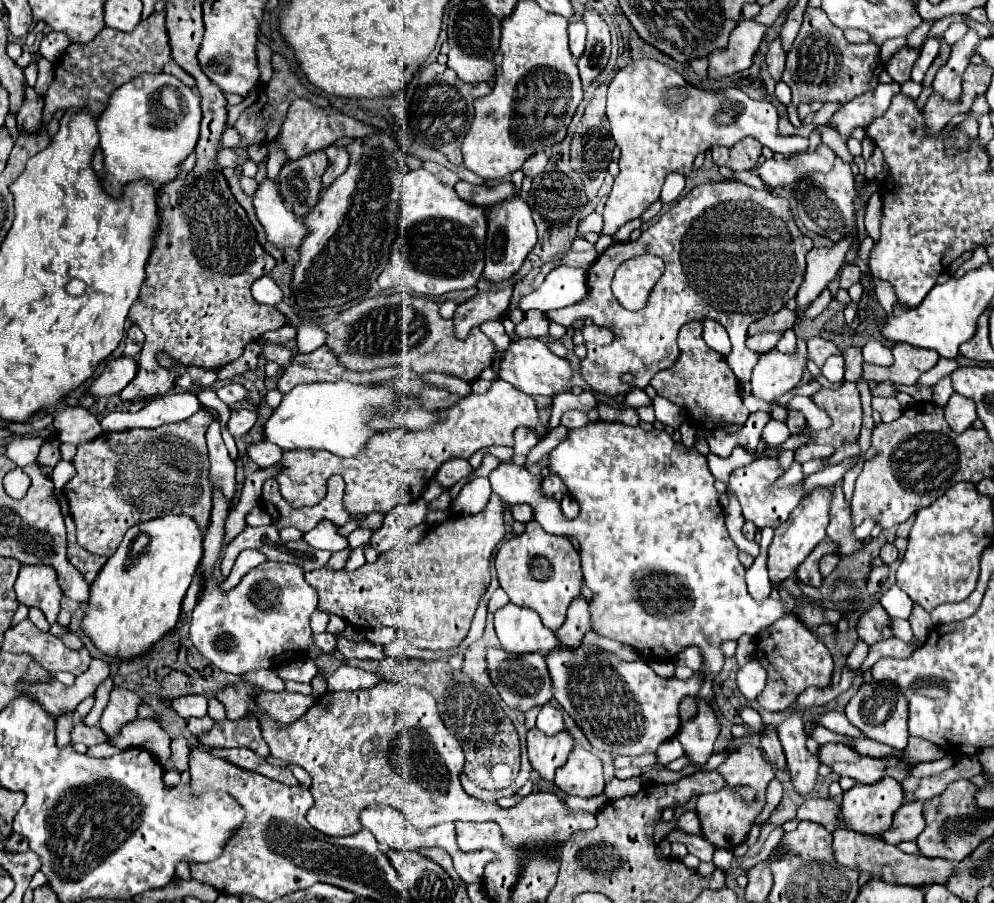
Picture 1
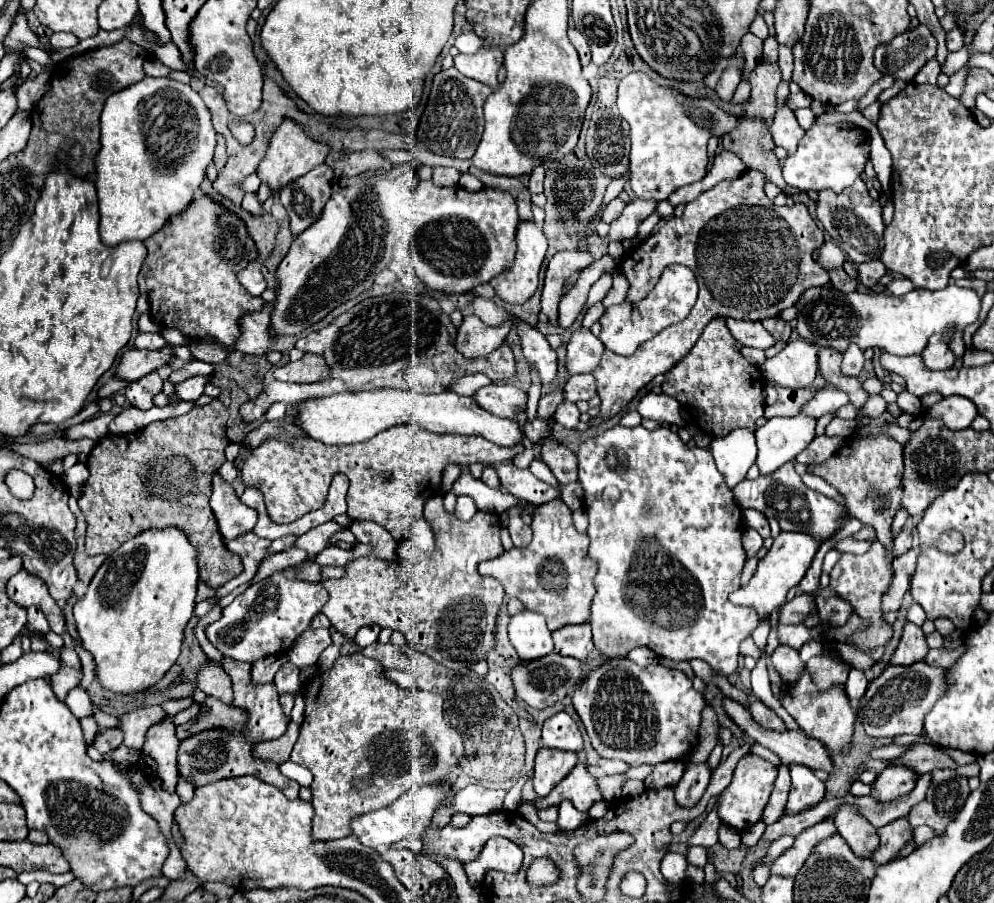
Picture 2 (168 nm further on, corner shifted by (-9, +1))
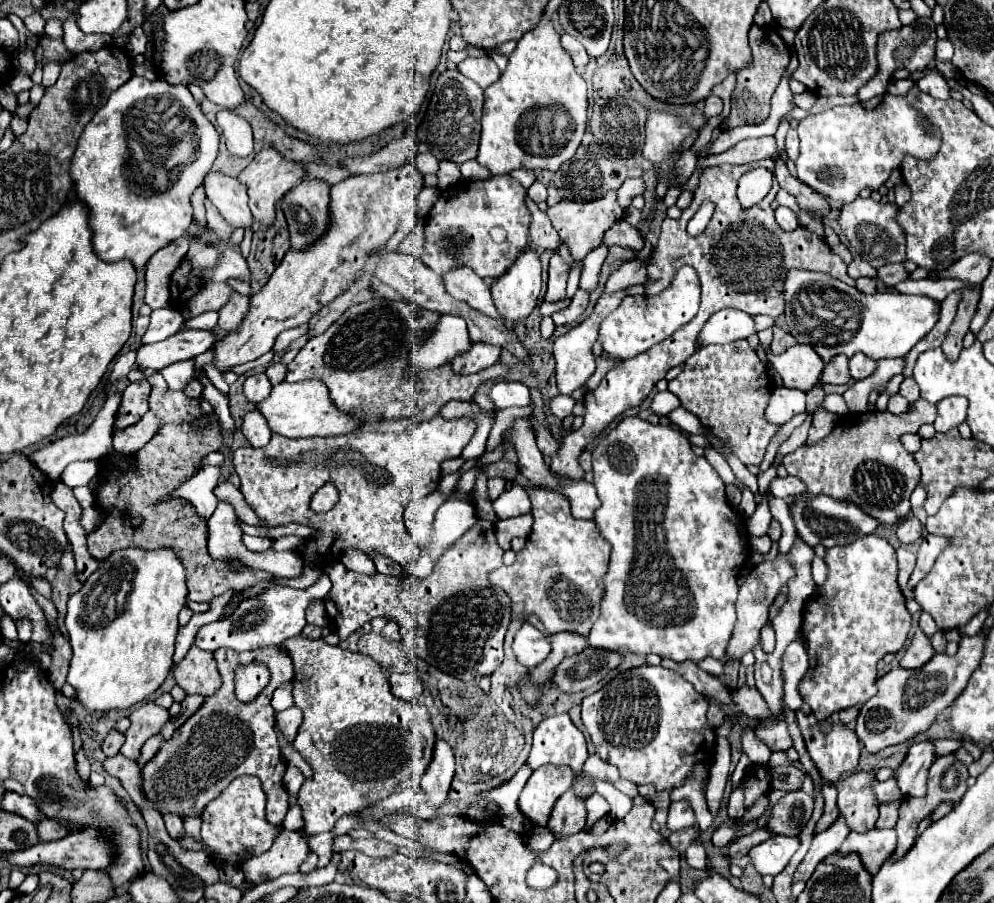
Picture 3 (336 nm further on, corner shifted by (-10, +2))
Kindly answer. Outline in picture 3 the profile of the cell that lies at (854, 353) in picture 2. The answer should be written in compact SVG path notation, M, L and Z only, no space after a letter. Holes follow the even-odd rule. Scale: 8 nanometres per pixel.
M857 352L853 358L849 358L849 370L851 370L853 380L863 380L875 370L875 360Z

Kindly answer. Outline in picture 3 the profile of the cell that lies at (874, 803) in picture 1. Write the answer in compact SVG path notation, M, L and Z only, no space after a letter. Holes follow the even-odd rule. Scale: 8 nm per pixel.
M919 742L909 748L909 754L901 762L901 766L895 770L895 780L903 796L923 796L925 784L927 784L927 770L933 764L933 744Z

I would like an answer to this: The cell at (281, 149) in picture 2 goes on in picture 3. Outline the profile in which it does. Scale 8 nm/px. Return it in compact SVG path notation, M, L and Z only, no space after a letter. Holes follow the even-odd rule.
M265 146L261 152L255 154L253 162L237 178L249 188L249 208L253 212L253 218L257 222L263 222L265 226L269 226L273 222L273 218L275 218L275 206L277 206L277 202L283 198L283 194L287 190L291 190L293 186L297 186L303 180L303 176L305 176L305 166L301 162L287 160L273 146Z

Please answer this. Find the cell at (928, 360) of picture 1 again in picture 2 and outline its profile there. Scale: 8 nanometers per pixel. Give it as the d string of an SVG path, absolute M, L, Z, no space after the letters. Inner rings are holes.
M932 335L926 349L922 351L922 359L928 369L938 371L938 369L952 369L954 365L954 353L950 351L950 343L942 339L942 335Z

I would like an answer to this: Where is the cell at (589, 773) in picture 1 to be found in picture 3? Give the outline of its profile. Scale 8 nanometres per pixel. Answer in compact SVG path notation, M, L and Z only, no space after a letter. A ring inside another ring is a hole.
M569 788L563 796L557 798L549 816L549 828L555 834L575 834L583 830L585 822L587 822L585 800L575 794L575 788Z

